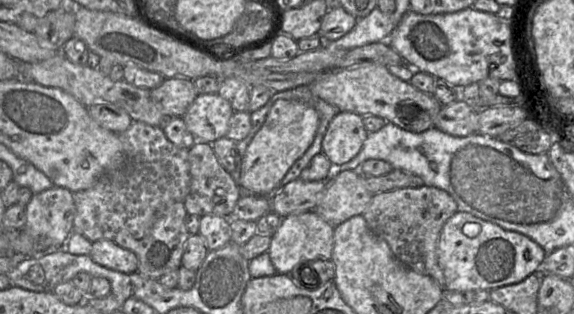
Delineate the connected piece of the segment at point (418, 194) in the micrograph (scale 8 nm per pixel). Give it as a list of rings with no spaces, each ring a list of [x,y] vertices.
[[[433,187],[400,188],[373,195],[363,216],[369,228],[390,246],[396,258],[413,271],[433,278],[445,290],[437,247],[445,222],[458,212],[456,201],[446,191]]]

